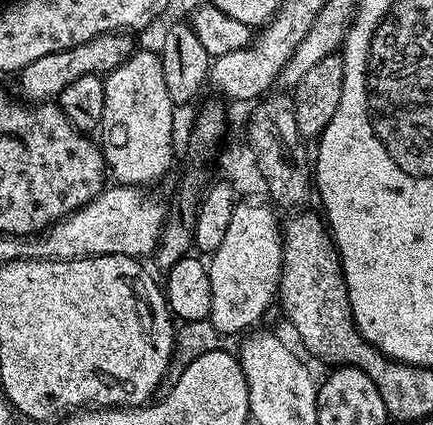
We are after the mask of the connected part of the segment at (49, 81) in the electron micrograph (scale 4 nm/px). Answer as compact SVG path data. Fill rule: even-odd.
M111 31L105 35L94 37L82 45L72 47L69 51L59 51L50 53L46 57L38 57L38 61L30 61L18 72L20 79L20 91L25 95L23 98L29 104L47 103L55 100L70 85L70 81L78 81L84 75L103 76L109 71L113 71L122 61L126 61L132 56L134 44L133 36L128 33Z

